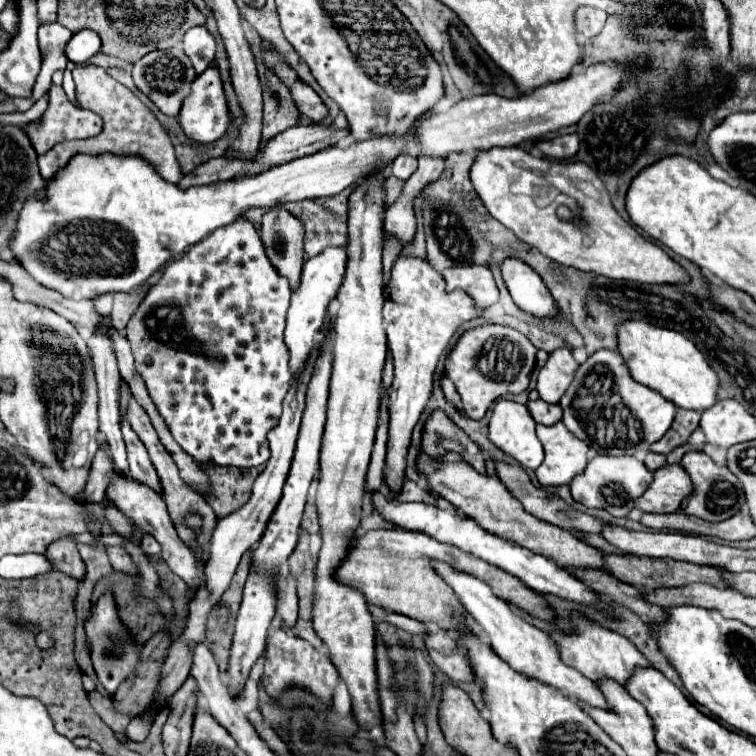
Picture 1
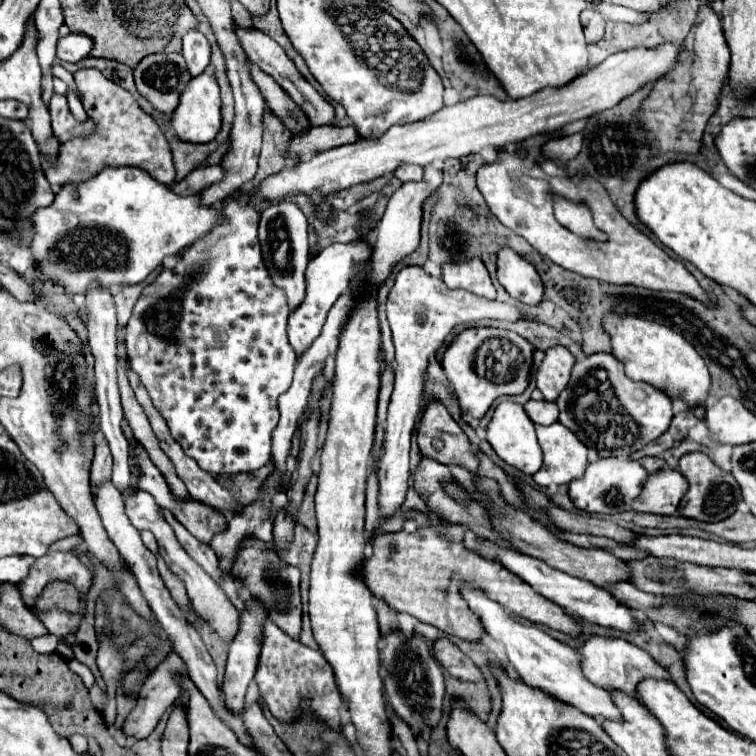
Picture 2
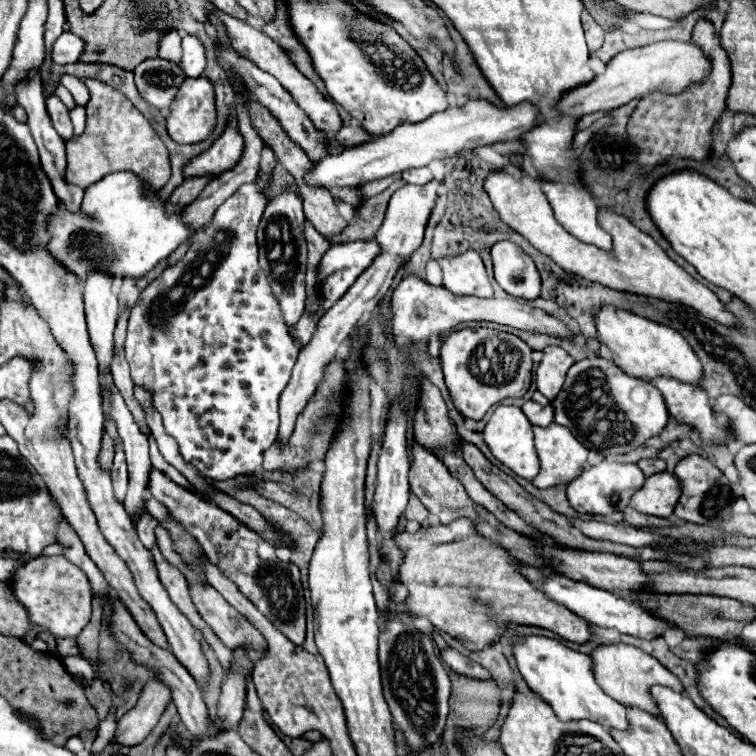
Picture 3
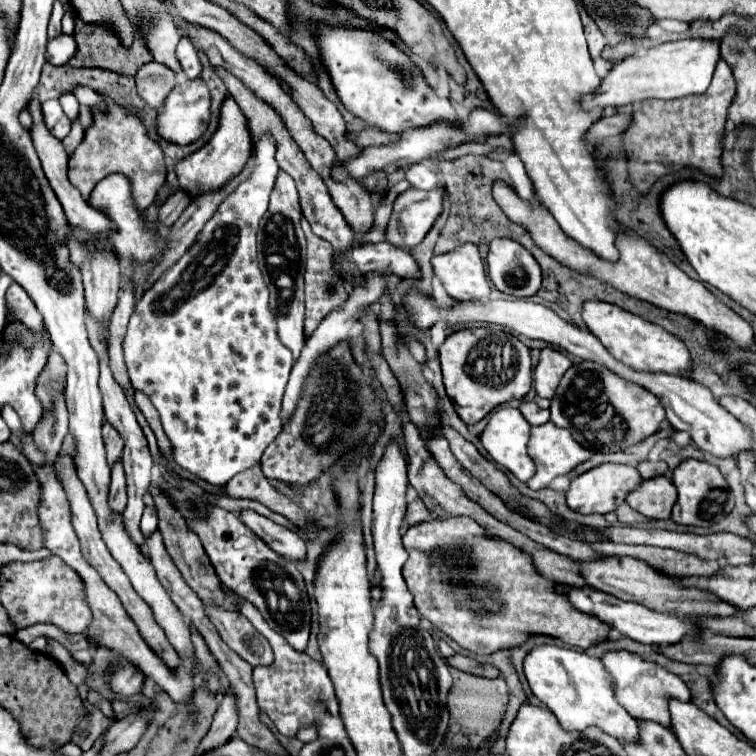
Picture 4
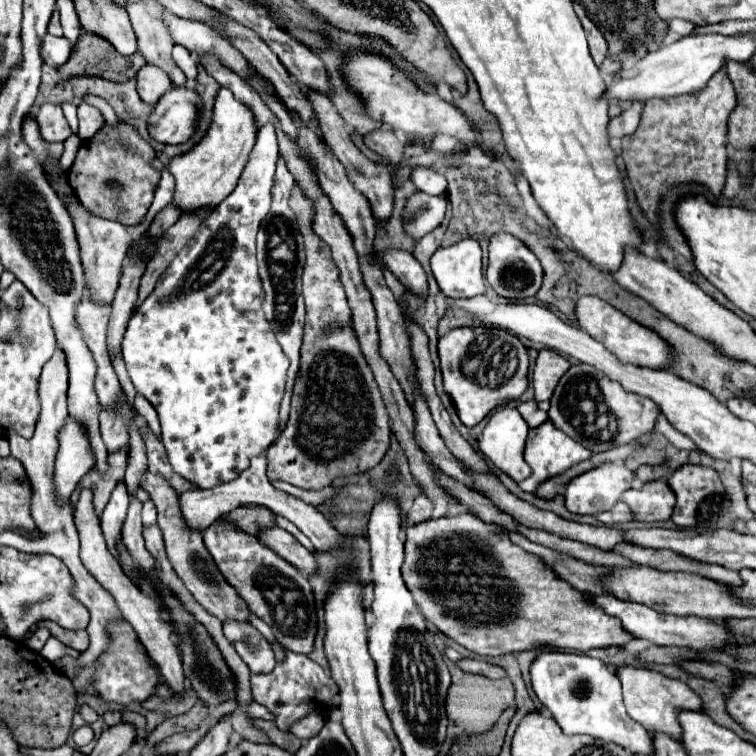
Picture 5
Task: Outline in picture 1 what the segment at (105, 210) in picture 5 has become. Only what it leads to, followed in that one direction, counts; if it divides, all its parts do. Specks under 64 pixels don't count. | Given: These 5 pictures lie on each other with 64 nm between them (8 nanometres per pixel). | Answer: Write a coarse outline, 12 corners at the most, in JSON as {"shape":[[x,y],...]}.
{"shape":[[76,66],[76,100],[104,120],[98,136],[38,156],[42,178],[78,152],[134,154],[178,184],[168,132],[100,66]]}

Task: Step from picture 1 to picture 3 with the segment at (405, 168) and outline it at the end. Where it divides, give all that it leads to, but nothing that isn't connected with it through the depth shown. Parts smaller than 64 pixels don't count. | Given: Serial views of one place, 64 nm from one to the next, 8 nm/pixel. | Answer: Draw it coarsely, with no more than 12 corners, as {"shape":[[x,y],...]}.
{"shape":[[428,168],[402,172],[408,184],[424,184],[432,180]]}

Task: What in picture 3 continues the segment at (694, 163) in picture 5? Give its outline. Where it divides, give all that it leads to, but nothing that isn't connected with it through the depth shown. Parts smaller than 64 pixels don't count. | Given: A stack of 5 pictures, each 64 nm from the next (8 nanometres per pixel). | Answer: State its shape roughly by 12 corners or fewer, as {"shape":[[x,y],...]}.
{"shape":[[710,20],[692,42],[712,70],[680,94],[646,94],[628,136],[650,170],[704,160],[726,106],[730,62]]}

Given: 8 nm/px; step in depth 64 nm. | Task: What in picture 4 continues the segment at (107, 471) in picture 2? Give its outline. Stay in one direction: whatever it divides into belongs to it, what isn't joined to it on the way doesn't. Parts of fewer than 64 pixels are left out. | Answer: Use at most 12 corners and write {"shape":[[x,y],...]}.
{"shape":[[108,422],[102,426],[108,464],[122,454],[124,442]]}

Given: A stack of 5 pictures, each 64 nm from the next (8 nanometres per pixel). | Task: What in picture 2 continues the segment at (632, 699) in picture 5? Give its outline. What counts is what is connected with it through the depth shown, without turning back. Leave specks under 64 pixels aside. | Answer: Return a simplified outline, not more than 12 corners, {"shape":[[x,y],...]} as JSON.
{"shape":[[614,636],[578,648],[584,676],[636,696],[644,678],[670,680],[652,656]]}

